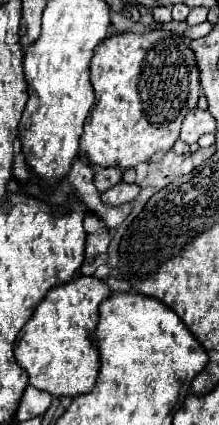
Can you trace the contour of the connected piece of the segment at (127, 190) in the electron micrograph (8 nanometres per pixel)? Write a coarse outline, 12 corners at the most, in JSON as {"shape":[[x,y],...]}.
{"shape":[[119,182],[101,194],[101,200],[119,206],[135,200],[137,184]]}

